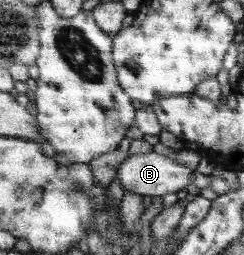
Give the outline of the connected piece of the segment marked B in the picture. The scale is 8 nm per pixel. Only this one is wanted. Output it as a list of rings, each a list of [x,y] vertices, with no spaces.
[[[152,151],[129,155],[117,167],[116,178],[124,190],[153,198],[185,190],[194,172],[177,160]]]

